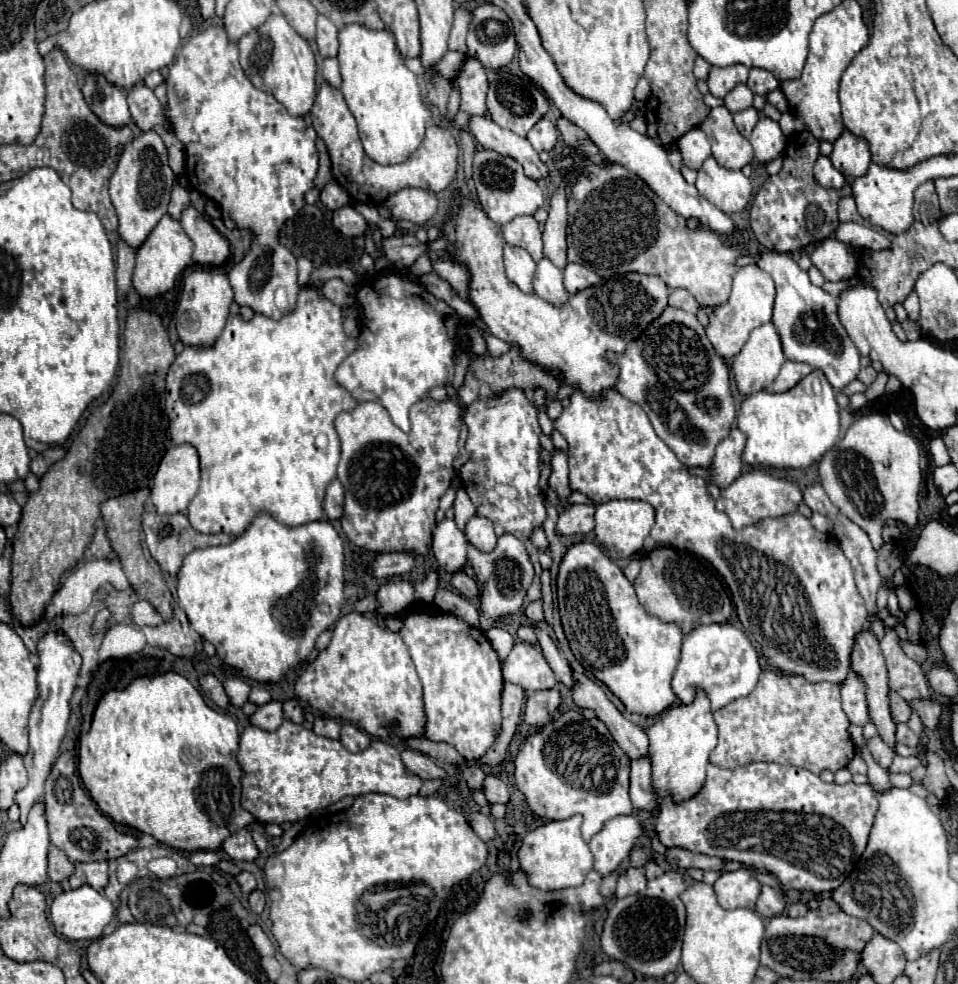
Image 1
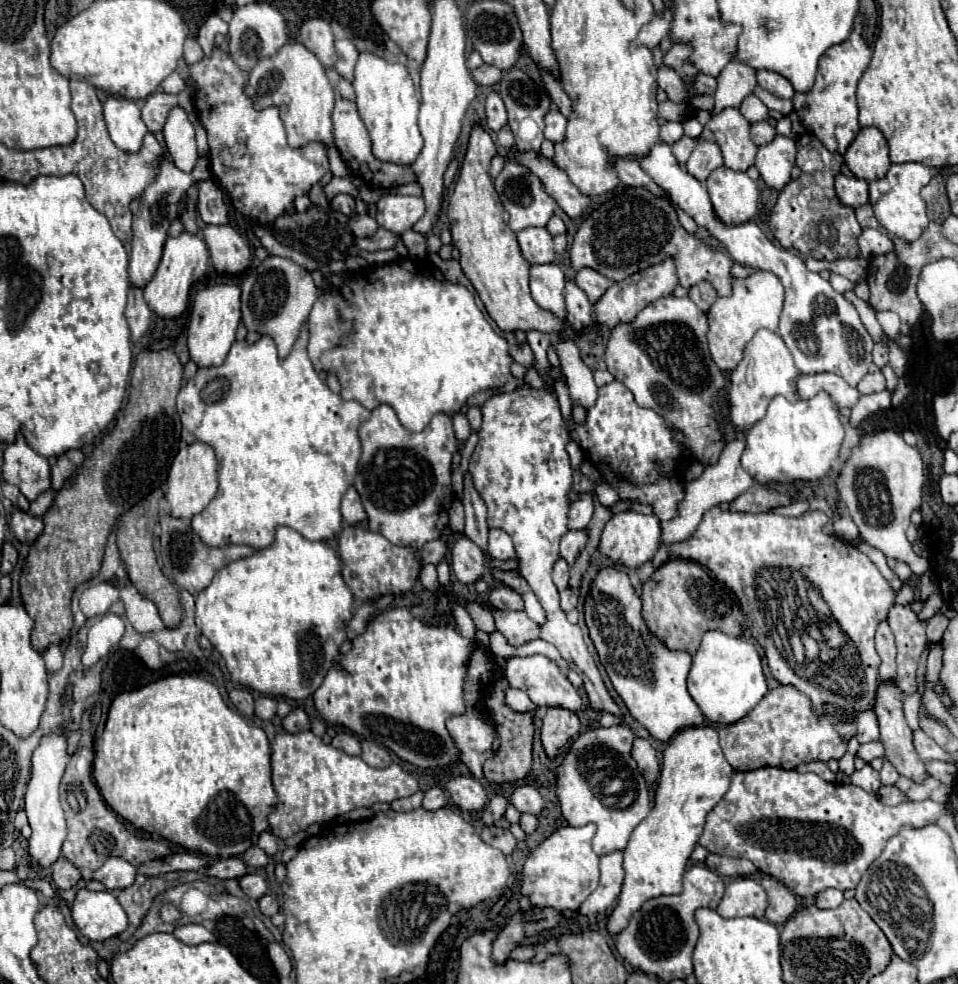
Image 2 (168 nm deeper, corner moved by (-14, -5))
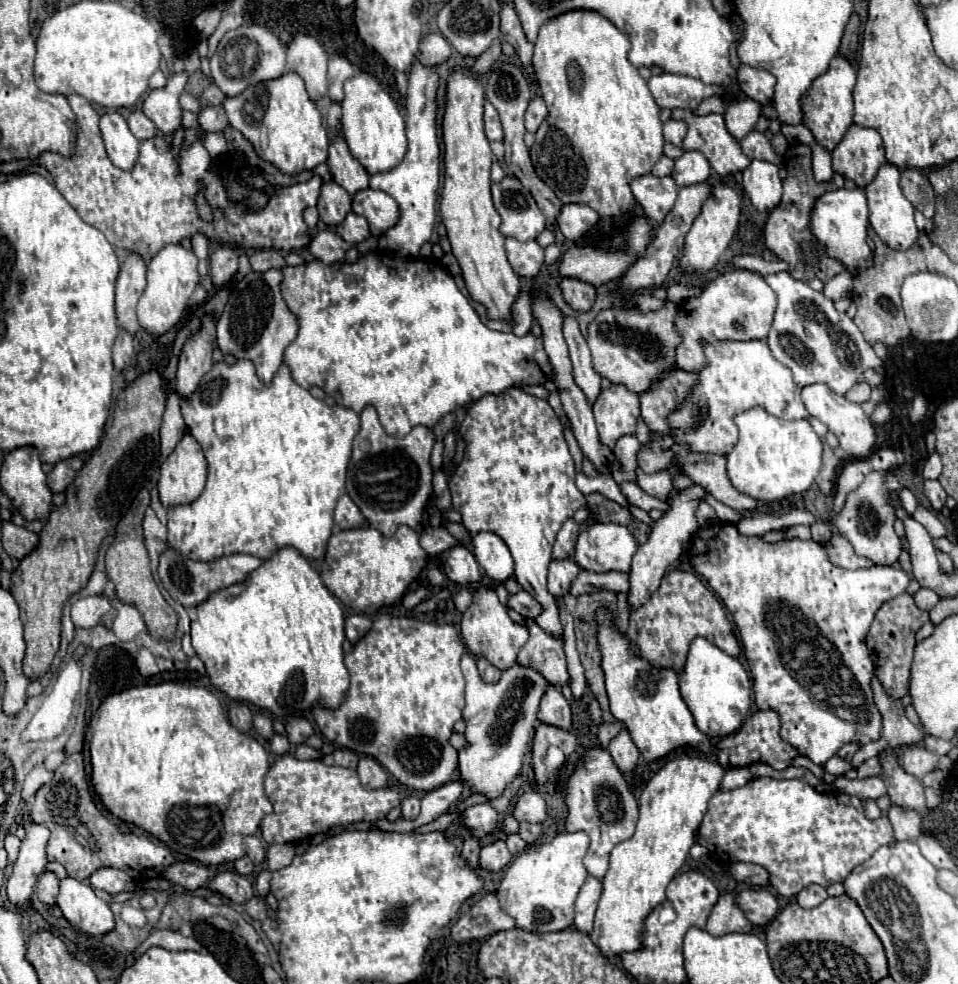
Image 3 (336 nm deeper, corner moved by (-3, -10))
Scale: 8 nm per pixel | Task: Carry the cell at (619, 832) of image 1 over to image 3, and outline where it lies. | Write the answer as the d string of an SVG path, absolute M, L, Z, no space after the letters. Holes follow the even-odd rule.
M587 876L583 888L577 896L577 902L575 902L575 928L579 932L585 932L585 934L591 932L601 892L603 892L601 880L595 876Z

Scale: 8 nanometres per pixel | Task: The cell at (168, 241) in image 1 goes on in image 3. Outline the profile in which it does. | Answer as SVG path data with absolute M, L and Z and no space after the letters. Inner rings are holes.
M171 244L161 248L149 262L147 266L147 288L139 298L137 304L137 318L139 324L155 336L161 336L169 332L181 318L189 296L193 294L195 286L199 284L199 274L197 274L197 256L193 250L183 248L181 244Z

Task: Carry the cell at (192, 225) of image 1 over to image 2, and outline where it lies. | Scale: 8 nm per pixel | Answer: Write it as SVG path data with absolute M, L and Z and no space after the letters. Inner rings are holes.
M206 225L204 237L212 263L220 273L242 273L252 259L250 243L230 225Z

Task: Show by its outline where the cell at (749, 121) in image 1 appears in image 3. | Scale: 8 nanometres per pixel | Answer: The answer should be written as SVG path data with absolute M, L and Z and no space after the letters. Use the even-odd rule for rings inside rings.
M757 130L749 132L749 134L747 134L739 144L741 144L743 152L745 152L751 160L757 158L757 160L767 160L767 162L781 164L781 158L773 152L771 142L769 142L761 132L757 132Z

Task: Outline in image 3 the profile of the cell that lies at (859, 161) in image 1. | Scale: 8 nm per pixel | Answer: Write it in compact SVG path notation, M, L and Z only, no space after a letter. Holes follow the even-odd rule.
M853 124L843 140L831 152L833 170L843 178L853 180L859 188L865 188L885 164L883 140L877 130Z

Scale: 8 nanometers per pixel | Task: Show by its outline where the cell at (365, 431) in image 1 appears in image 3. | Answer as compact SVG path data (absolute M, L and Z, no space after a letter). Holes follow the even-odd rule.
M367 406L361 412L361 430L353 440L353 456L347 470L347 494L359 506L369 526L391 538L399 526L423 530L423 514L433 498L431 450L435 434L427 426L415 426L405 438L385 434L377 412Z

